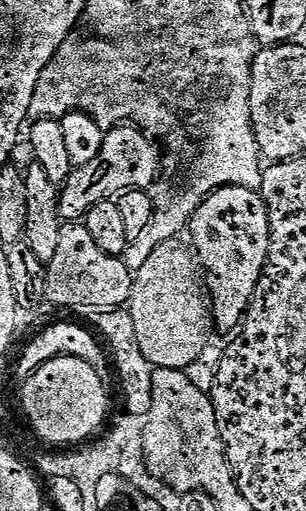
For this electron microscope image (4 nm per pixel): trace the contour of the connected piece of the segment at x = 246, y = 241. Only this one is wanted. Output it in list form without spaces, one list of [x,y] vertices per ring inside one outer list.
[[[220,185],[209,191],[198,210],[189,214],[188,235],[204,270],[214,329],[233,334],[243,324],[259,292],[270,259],[270,211],[258,189]]]

